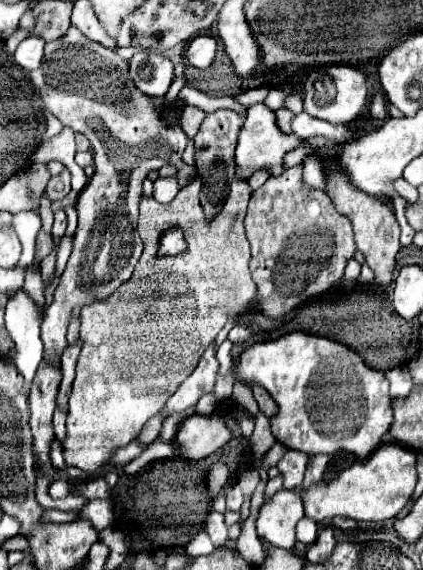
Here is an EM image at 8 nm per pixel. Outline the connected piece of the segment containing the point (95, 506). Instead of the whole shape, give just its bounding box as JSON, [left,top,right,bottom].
[79,500,113,532]

